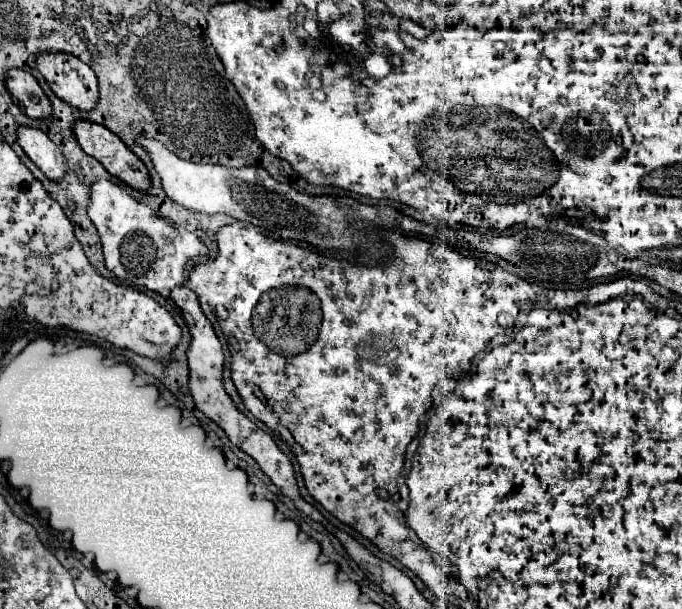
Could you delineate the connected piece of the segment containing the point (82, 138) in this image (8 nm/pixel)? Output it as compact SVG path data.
M77 120L77 124L73 124L73 134L83 152L99 160L111 176L123 180L135 190L149 190L149 172L145 164L141 164L119 136L105 126L87 120Z

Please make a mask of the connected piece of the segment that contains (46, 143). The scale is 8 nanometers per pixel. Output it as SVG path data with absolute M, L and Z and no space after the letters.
M19 126L17 128L17 142L23 148L23 152L31 158L31 162L45 172L51 180L61 180L67 172L67 162L61 150L43 134L39 128Z

